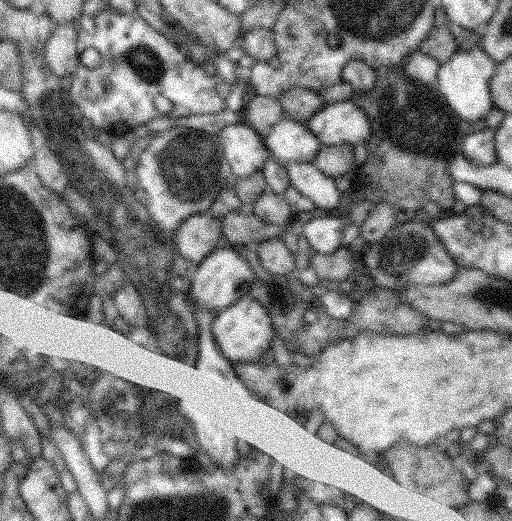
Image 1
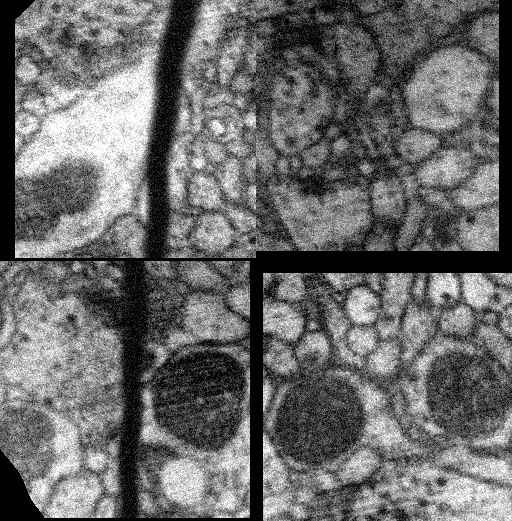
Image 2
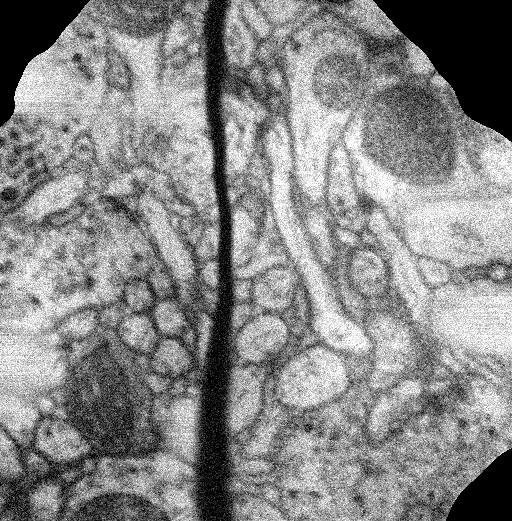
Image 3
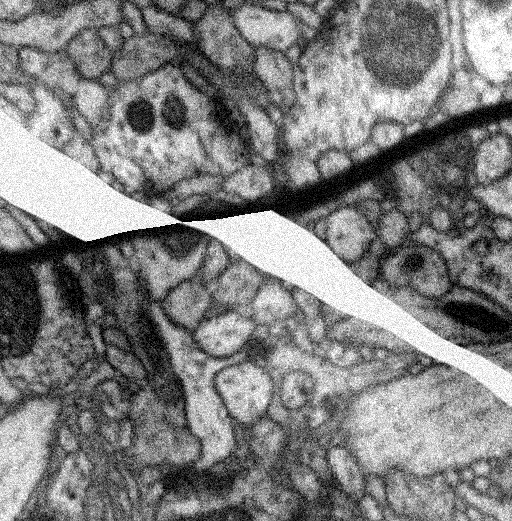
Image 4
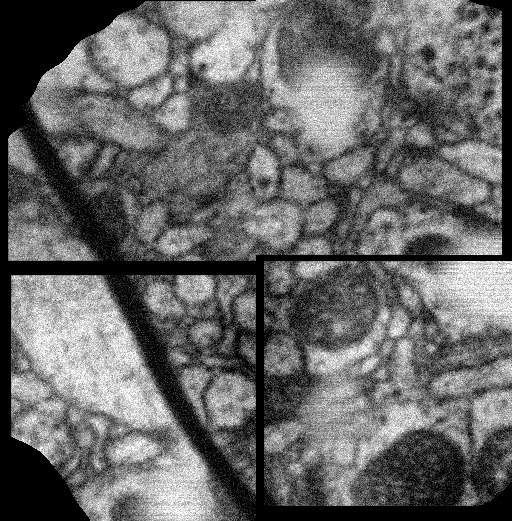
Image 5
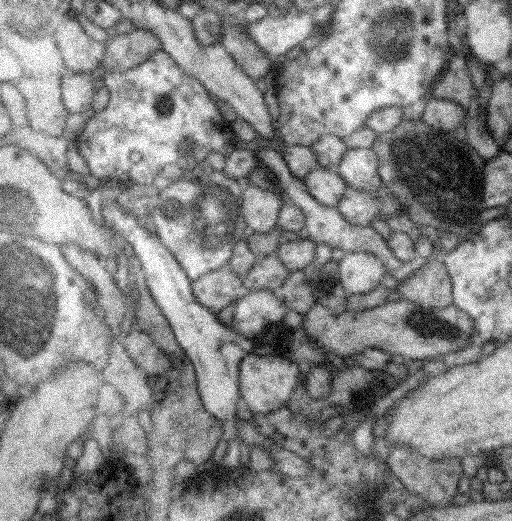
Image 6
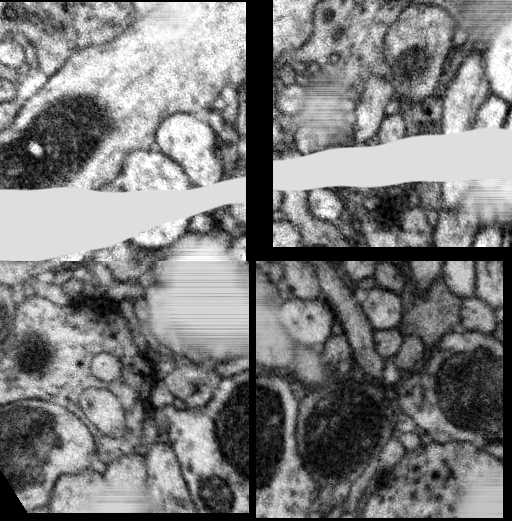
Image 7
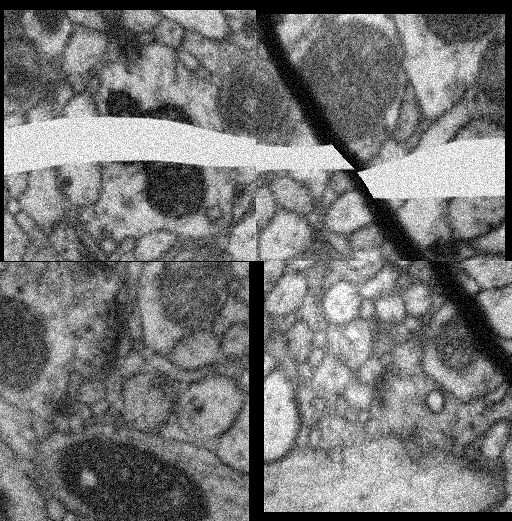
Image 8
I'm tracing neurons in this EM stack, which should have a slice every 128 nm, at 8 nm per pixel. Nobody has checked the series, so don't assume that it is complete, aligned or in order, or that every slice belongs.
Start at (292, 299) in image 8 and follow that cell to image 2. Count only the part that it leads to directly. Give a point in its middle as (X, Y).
(215, 231)

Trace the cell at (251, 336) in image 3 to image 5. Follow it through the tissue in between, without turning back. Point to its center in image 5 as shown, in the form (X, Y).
(231, 396)

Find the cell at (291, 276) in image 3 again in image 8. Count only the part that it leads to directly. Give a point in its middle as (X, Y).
(200, 350)

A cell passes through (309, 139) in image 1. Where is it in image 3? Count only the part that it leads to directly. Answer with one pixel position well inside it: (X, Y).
(168, 316)

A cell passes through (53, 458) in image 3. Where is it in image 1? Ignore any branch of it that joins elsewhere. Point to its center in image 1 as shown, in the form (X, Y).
(480, 148)

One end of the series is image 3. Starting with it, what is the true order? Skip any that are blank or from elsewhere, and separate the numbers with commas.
3, 6, 4, 1, 5, 8, 7, 2

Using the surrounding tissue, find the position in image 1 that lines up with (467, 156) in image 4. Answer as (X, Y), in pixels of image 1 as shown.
(464, 141)

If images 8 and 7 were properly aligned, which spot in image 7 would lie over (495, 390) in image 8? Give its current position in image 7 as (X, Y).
(424, 6)

